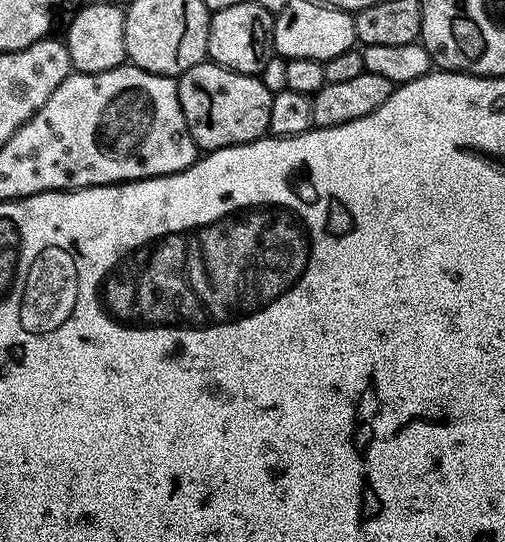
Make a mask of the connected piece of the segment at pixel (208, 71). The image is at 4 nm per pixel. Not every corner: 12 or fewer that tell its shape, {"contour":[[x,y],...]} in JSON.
{"contour":[[205,62],[176,89],[197,149],[268,132],[260,76]]}

